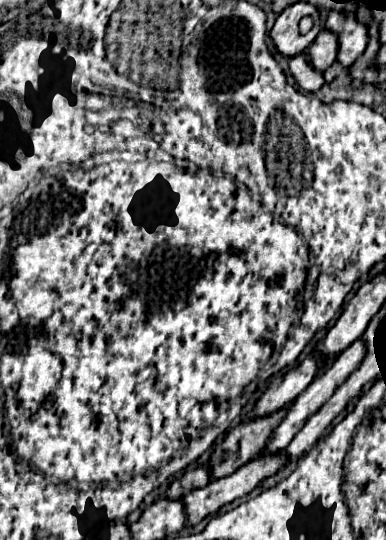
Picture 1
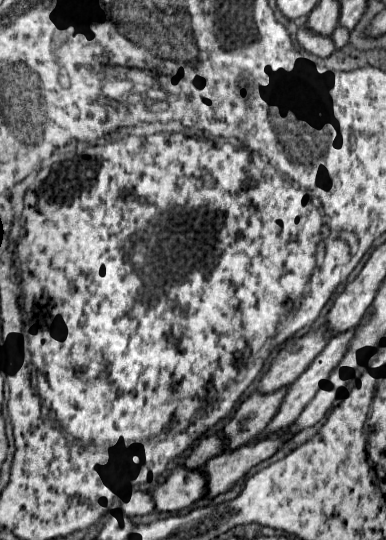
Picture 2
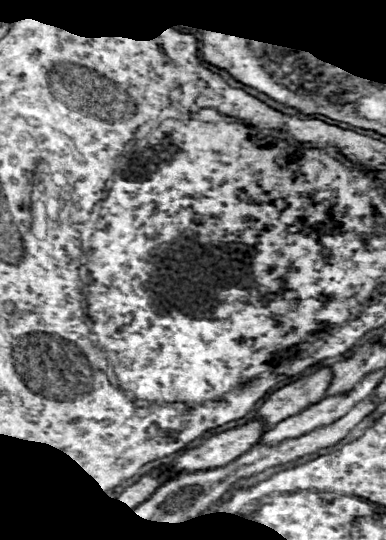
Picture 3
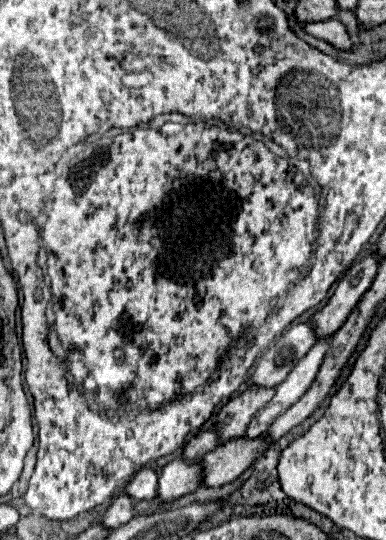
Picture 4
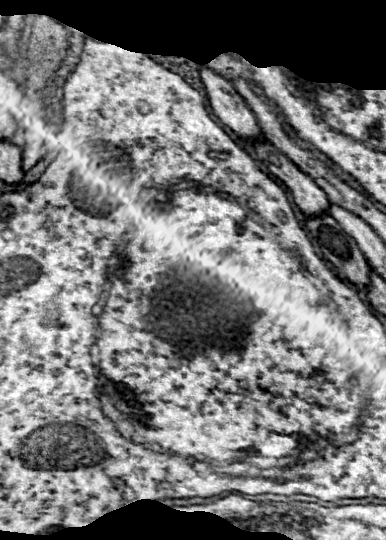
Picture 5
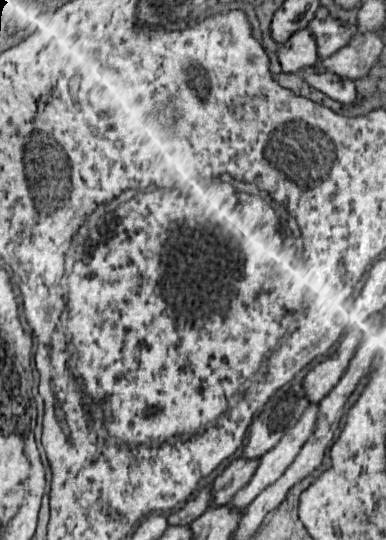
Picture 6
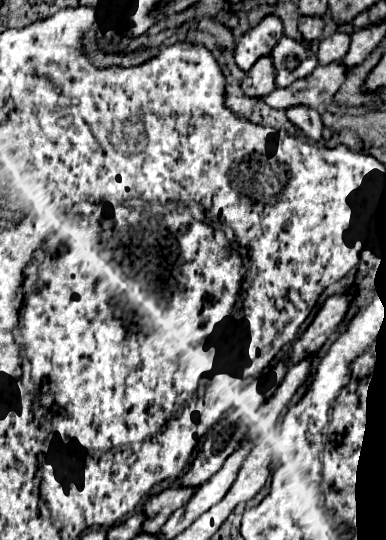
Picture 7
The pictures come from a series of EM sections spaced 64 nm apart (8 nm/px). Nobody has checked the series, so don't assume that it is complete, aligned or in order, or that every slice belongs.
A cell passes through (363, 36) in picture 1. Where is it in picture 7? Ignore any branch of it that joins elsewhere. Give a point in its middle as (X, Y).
(293, 60)

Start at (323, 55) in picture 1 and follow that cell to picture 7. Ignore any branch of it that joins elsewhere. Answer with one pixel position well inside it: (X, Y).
(262, 81)

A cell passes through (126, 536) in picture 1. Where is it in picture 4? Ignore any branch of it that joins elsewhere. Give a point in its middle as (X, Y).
(146, 486)

